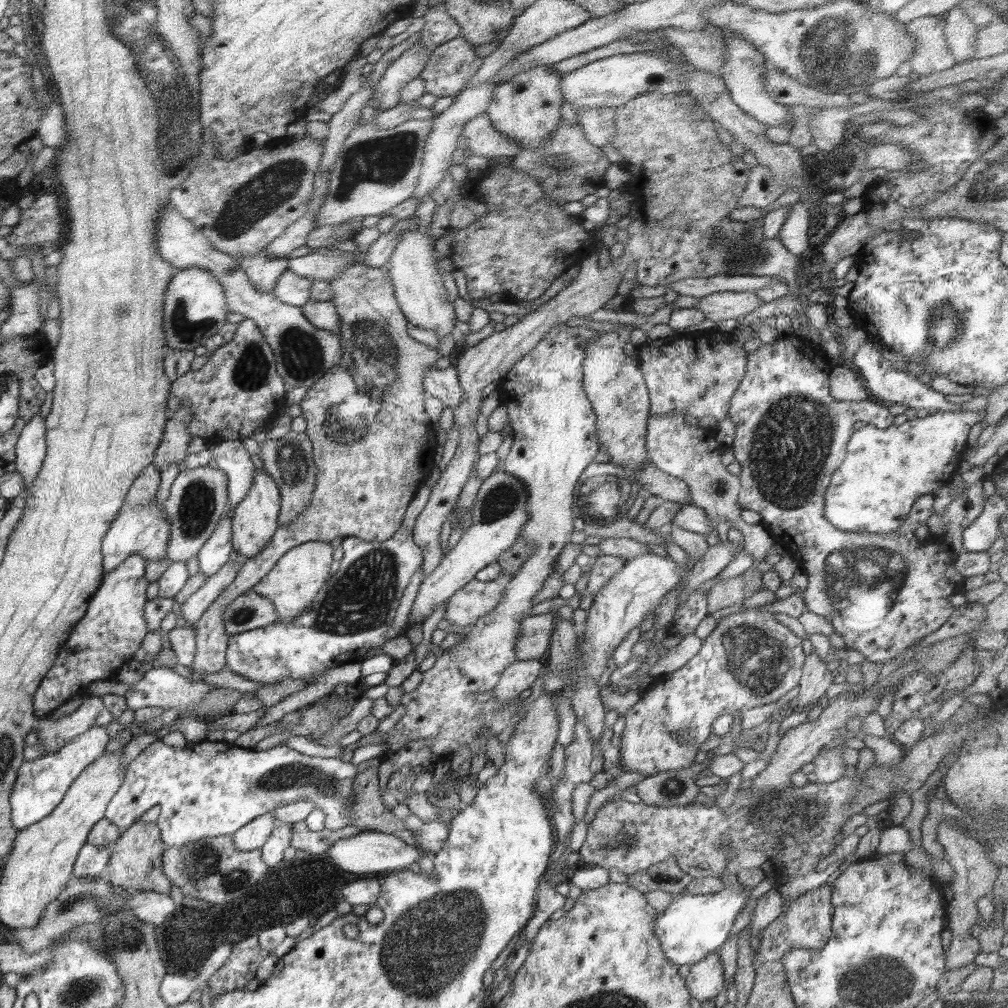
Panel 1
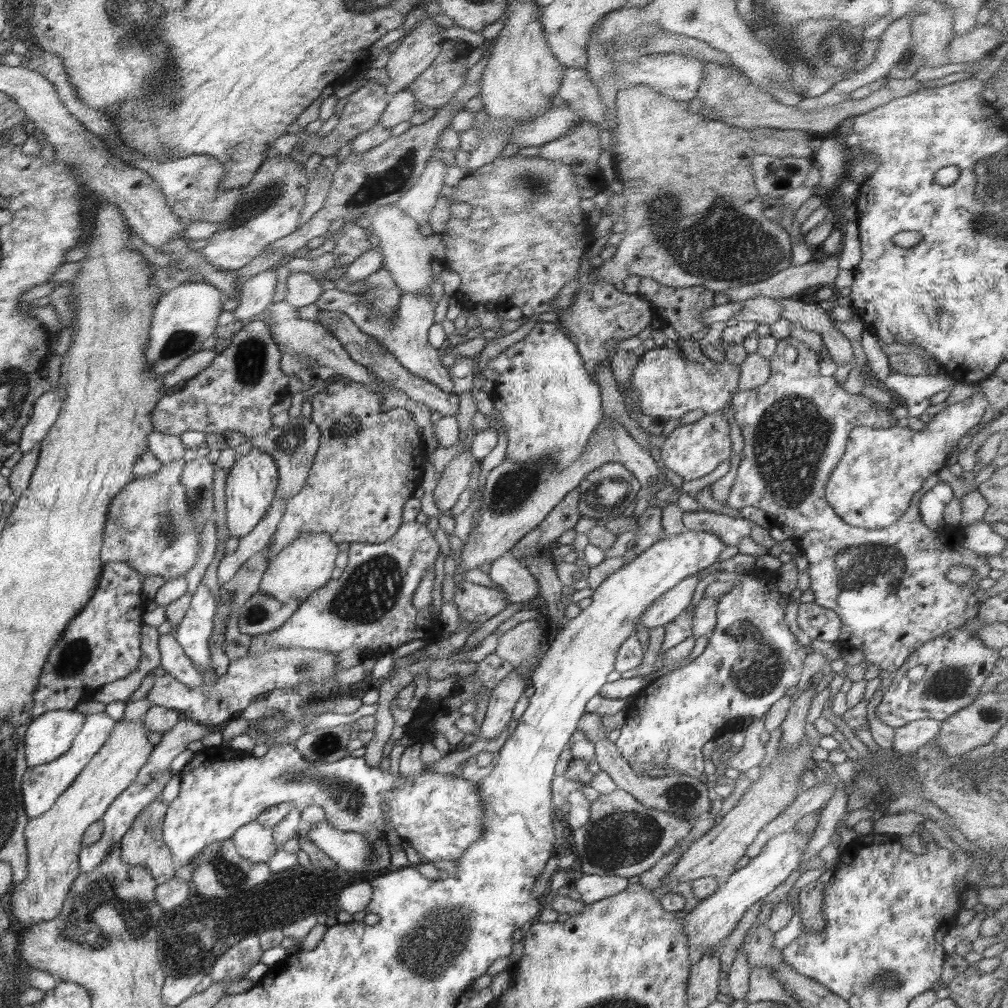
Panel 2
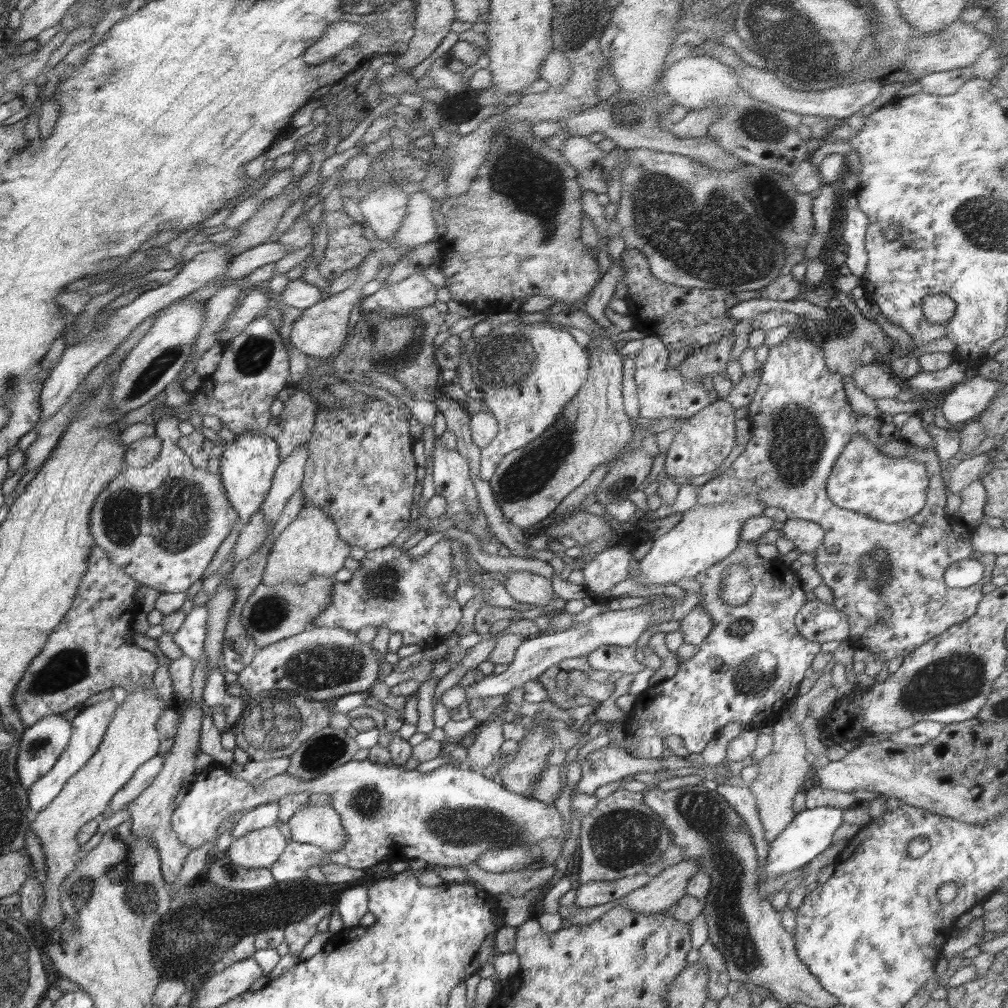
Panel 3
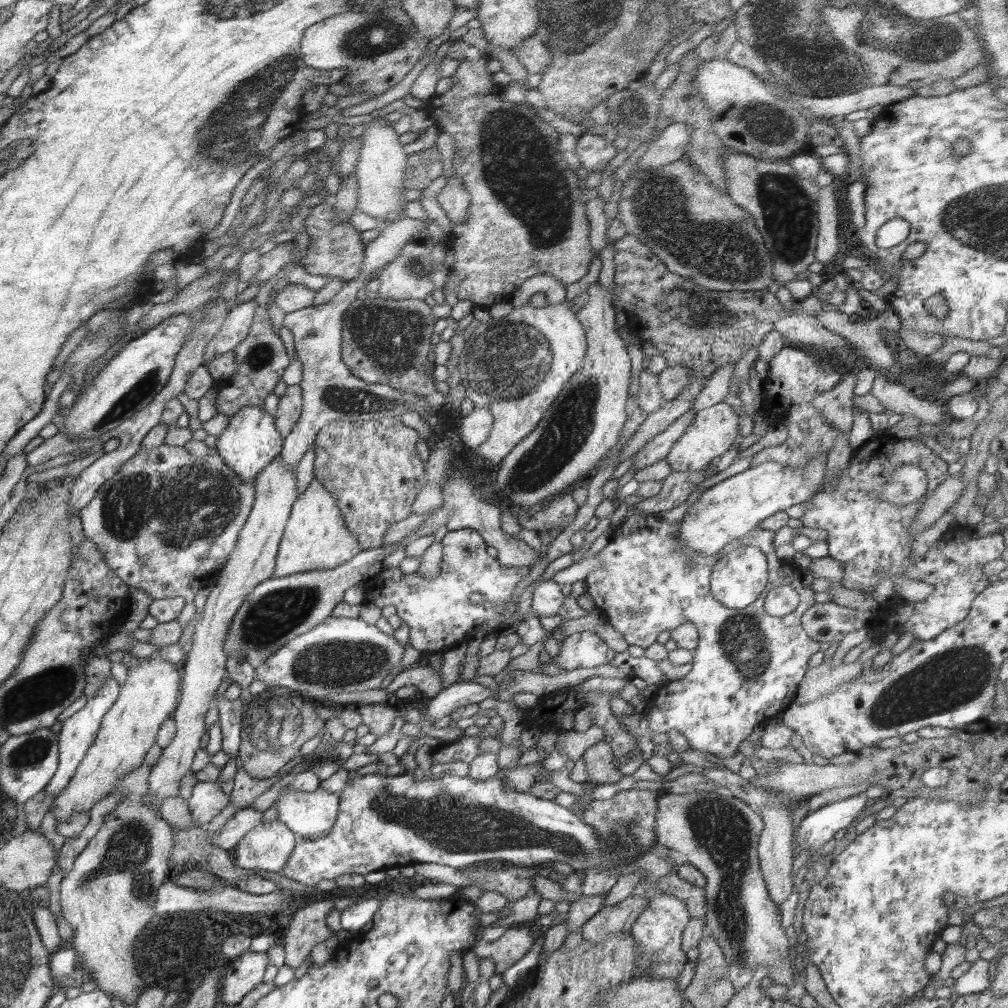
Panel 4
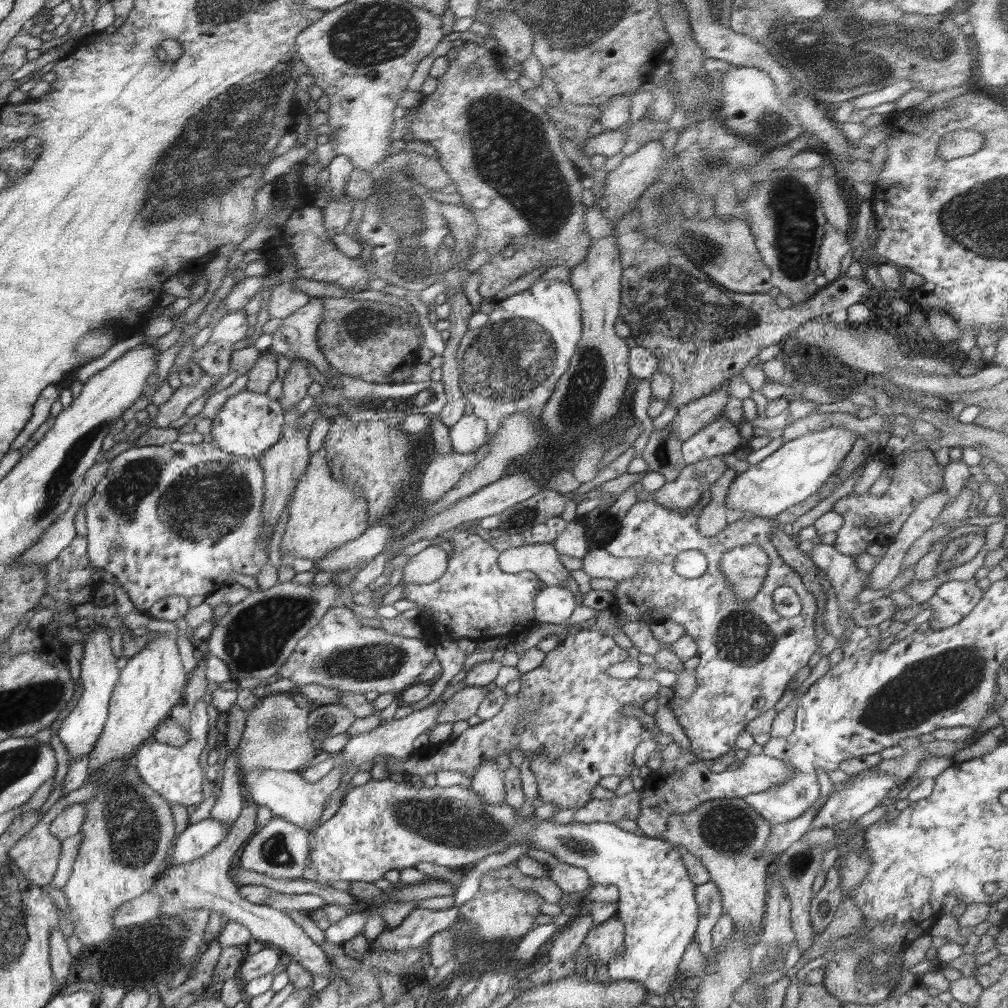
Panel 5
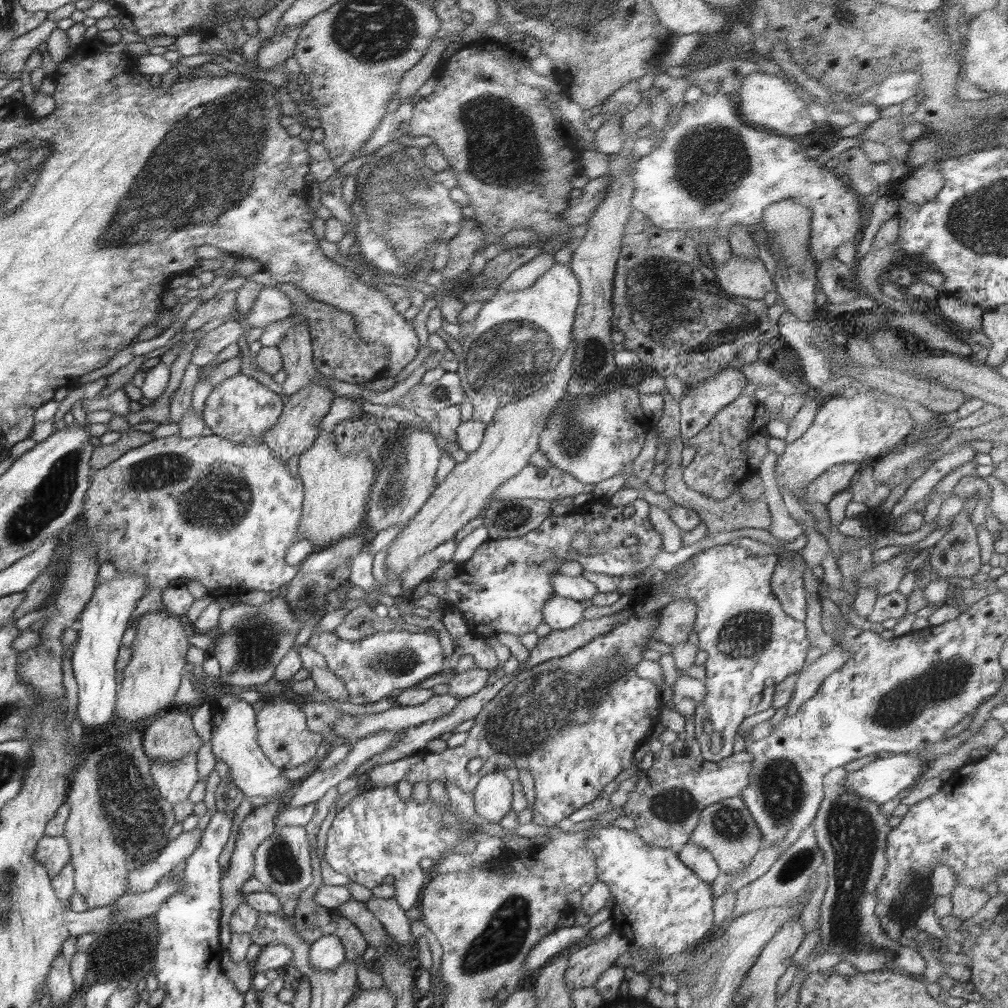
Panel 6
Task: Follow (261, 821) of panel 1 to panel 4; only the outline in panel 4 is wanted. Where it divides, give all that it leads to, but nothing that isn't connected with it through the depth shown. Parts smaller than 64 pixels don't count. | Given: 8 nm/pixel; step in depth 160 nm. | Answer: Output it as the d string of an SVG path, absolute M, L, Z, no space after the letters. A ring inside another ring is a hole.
M278 820L263 822L247 832L231 851L240 868L278 873L295 849L297 837Z

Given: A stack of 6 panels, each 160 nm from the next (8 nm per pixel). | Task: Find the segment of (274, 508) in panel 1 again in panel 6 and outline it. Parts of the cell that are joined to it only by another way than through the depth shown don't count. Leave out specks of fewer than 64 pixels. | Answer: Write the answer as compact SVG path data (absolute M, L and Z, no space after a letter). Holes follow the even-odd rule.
M238 373L232 378L223 380L216 385L206 399L206 407L203 411L205 426L212 429L213 434L225 437L240 445L251 436L262 437L275 426L285 400L280 395L264 387L262 383L253 377Z

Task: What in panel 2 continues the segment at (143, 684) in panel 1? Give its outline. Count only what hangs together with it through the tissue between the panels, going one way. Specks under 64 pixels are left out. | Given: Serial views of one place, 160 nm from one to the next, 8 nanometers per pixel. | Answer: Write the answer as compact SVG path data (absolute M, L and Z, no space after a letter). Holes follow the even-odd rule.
M273 649L266 652L264 655L246 656L242 659L232 659L228 667L228 672L224 676L219 676L216 680L216 684L202 684L200 688L190 688L189 685L182 684L176 677L160 676L154 680L154 686L148 690L146 699L151 704L158 707L173 709L174 711L188 712L188 718L192 718L193 721L198 724L204 724L204 726L222 726L227 722L230 722L230 717L236 712L245 710L250 703L254 702L256 696L260 694L266 694L270 690L282 690L282 688L292 688L301 684L312 683L311 689L313 690L312 698L314 694L321 692L330 692L333 687L339 687L344 689L343 685L340 685L337 678L339 672L337 668L336 658L338 655L328 653L328 650L316 650L316 649Z

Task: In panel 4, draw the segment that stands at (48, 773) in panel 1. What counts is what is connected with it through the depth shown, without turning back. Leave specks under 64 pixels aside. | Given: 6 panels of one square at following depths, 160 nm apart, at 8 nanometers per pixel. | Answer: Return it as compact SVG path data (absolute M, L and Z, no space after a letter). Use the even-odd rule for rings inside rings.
M112 674L104 681L102 687L98 690L93 698L88 698L87 704L76 712L71 718L64 721L62 730L58 733L59 737L59 763L57 771L54 773L50 784L46 786L45 790L49 795L58 797L69 786L73 780L77 768L80 766L82 759L84 759L89 752L89 748L93 746L93 742L97 738L97 733L101 729L102 720L113 708L113 704L117 703L118 696L121 694L121 686L118 680L112 677Z

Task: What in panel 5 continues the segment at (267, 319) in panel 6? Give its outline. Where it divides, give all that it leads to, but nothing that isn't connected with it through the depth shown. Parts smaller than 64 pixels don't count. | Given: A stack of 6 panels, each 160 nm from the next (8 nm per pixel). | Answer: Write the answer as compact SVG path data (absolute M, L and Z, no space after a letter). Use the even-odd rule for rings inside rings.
M291 283L274 286L268 302L270 319L286 319L302 309L311 300L311 296L297 289Z

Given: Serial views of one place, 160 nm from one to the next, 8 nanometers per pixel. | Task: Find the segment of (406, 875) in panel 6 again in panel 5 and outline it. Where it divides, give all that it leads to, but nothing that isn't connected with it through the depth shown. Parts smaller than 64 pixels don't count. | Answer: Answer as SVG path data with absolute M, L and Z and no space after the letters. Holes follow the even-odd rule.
M387 777L384 780L371 780L364 786L351 787L346 798L344 798L342 805L338 811L324 824L316 827L314 832L309 833L309 860L308 864L304 867L303 878L312 880L320 884L332 884L336 880L346 880L350 883L368 883L373 884L375 881L384 878L384 874L388 870L402 870L404 868L414 868L417 862L431 862L440 866L451 867L452 869L470 869L475 866L482 858L488 854L502 852L510 848L512 844L531 840L531 846L536 850L544 850L550 852L555 856L559 862L565 862L570 866L576 868L583 868L588 874L592 884L614 885L619 890L618 897L618 910L617 915L623 920L625 924L625 939L621 955L616 955L613 959L609 960L608 972L613 981L617 980L631 980L642 983L647 990L654 992L654 994L666 996L670 988L674 987L674 981L678 976L679 964L682 962L682 957L686 946L696 938L696 928L699 919L698 903L695 899L695 886L694 881L690 878L688 869L683 863L682 855L684 850L676 844L666 842L660 838L641 837L629 831L624 831L615 824L608 823L579 823L571 821L567 824L559 825L554 819L545 819L542 821L536 820L534 814L532 817L520 817L518 810L505 802L502 804L484 804L478 797L476 792L468 790L464 786L452 786L451 788L440 788L440 786L432 786L432 788L414 788L408 782L394 782L394 780Z

